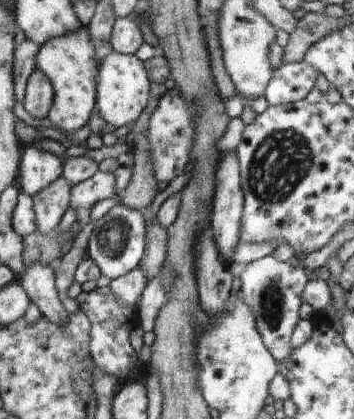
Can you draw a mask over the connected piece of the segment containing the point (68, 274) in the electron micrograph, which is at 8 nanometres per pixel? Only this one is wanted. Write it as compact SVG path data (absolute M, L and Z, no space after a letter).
M89 222L83 226L77 238L73 241L70 250L65 255L61 256L59 261L54 266L55 286L61 297L66 296L68 287L74 283L75 271L83 260L84 251L87 251L87 239L94 230L94 223Z

